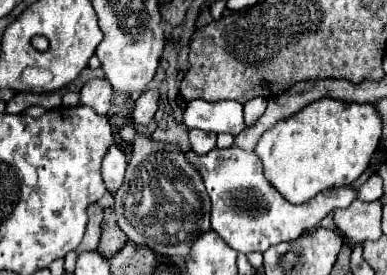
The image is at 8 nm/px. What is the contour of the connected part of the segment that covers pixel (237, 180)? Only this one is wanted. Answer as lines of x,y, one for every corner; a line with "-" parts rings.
238,147
212,149
206,155
196,155
192,149
184,151
190,165
202,175
206,191
212,199
212,229
238,253
264,253
270,245
282,241
294,241
308,229
316,227
328,213
340,207
348,207
356,197
356,187
328,189
312,197
302,205
292,205
286,201
262,173
262,161
258,161
254,151
242,151

